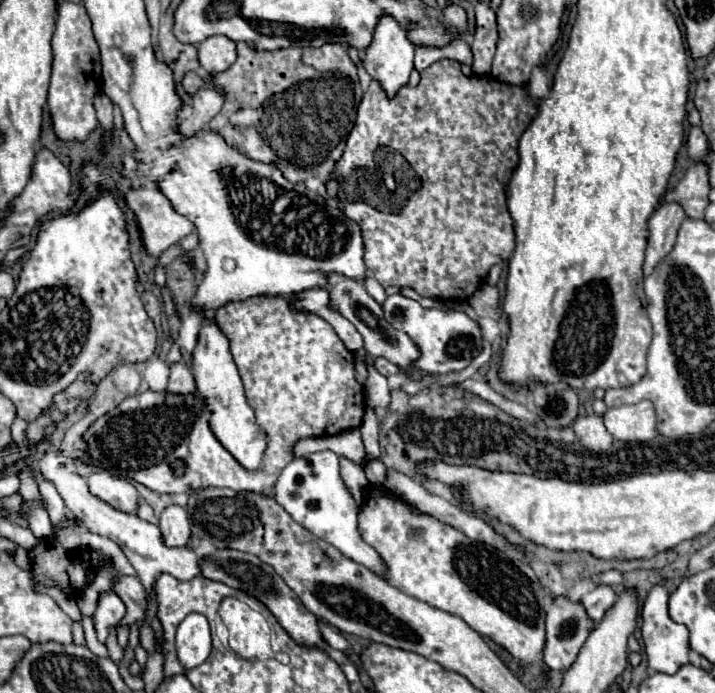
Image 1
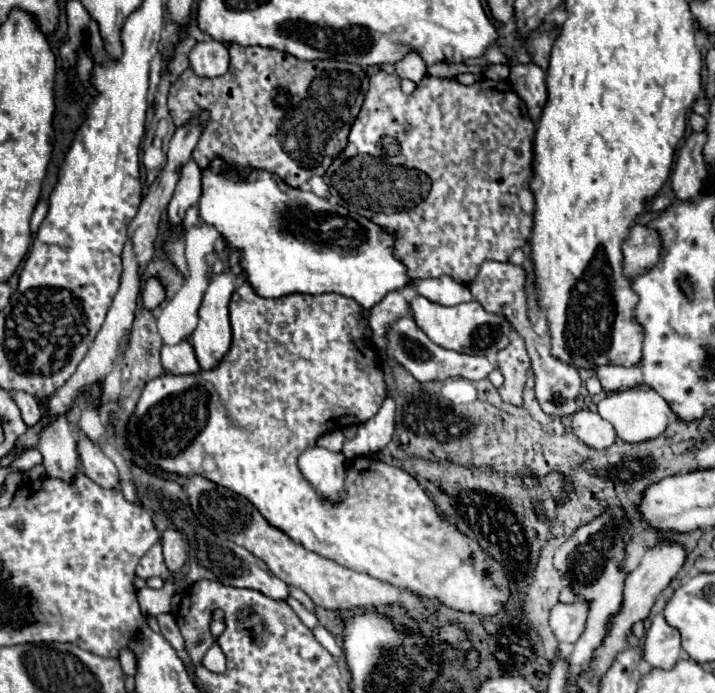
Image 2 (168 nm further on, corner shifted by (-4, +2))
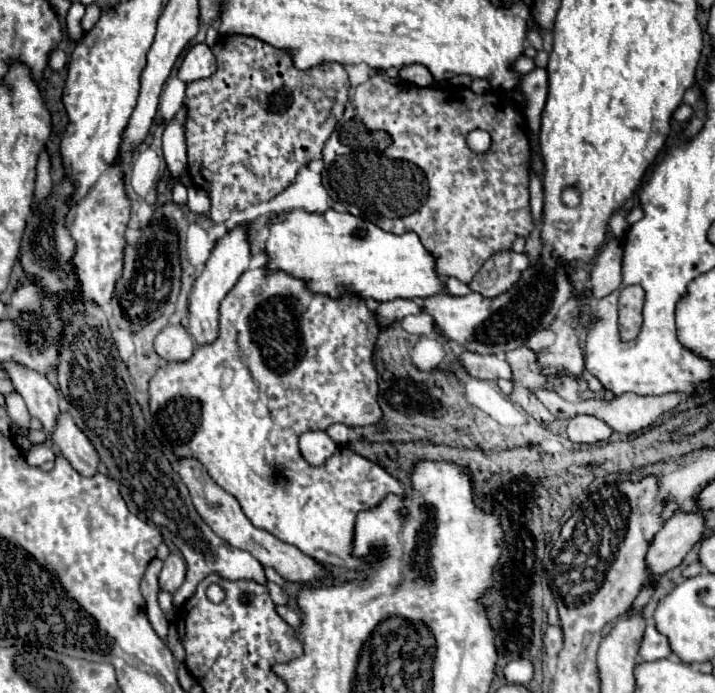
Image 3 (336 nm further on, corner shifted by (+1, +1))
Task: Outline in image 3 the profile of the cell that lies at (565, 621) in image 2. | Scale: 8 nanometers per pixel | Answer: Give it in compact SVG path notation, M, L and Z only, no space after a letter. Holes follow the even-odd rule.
M547 627L543 637L543 649L549 657L555 657L563 647L563 631L561 627Z

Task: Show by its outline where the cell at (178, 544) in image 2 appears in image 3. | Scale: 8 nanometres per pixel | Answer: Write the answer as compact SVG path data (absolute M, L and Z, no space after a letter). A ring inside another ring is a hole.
M171 553L165 559L165 565L163 565L161 575L159 575L159 589L175 593L181 587L181 583L185 581L185 571L187 571L187 567L185 567L183 557Z

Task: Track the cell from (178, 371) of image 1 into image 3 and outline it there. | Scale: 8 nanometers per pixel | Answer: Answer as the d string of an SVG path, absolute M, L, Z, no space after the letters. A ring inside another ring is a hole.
M181 323L163 327L155 337L155 351L165 361L189 359L193 355L193 349L195 349L195 341Z

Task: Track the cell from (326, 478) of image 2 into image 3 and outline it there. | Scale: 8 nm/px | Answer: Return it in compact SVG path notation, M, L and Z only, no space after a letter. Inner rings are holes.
M305 431L299 435L301 455L311 465L323 465L337 451L337 443L325 431Z

